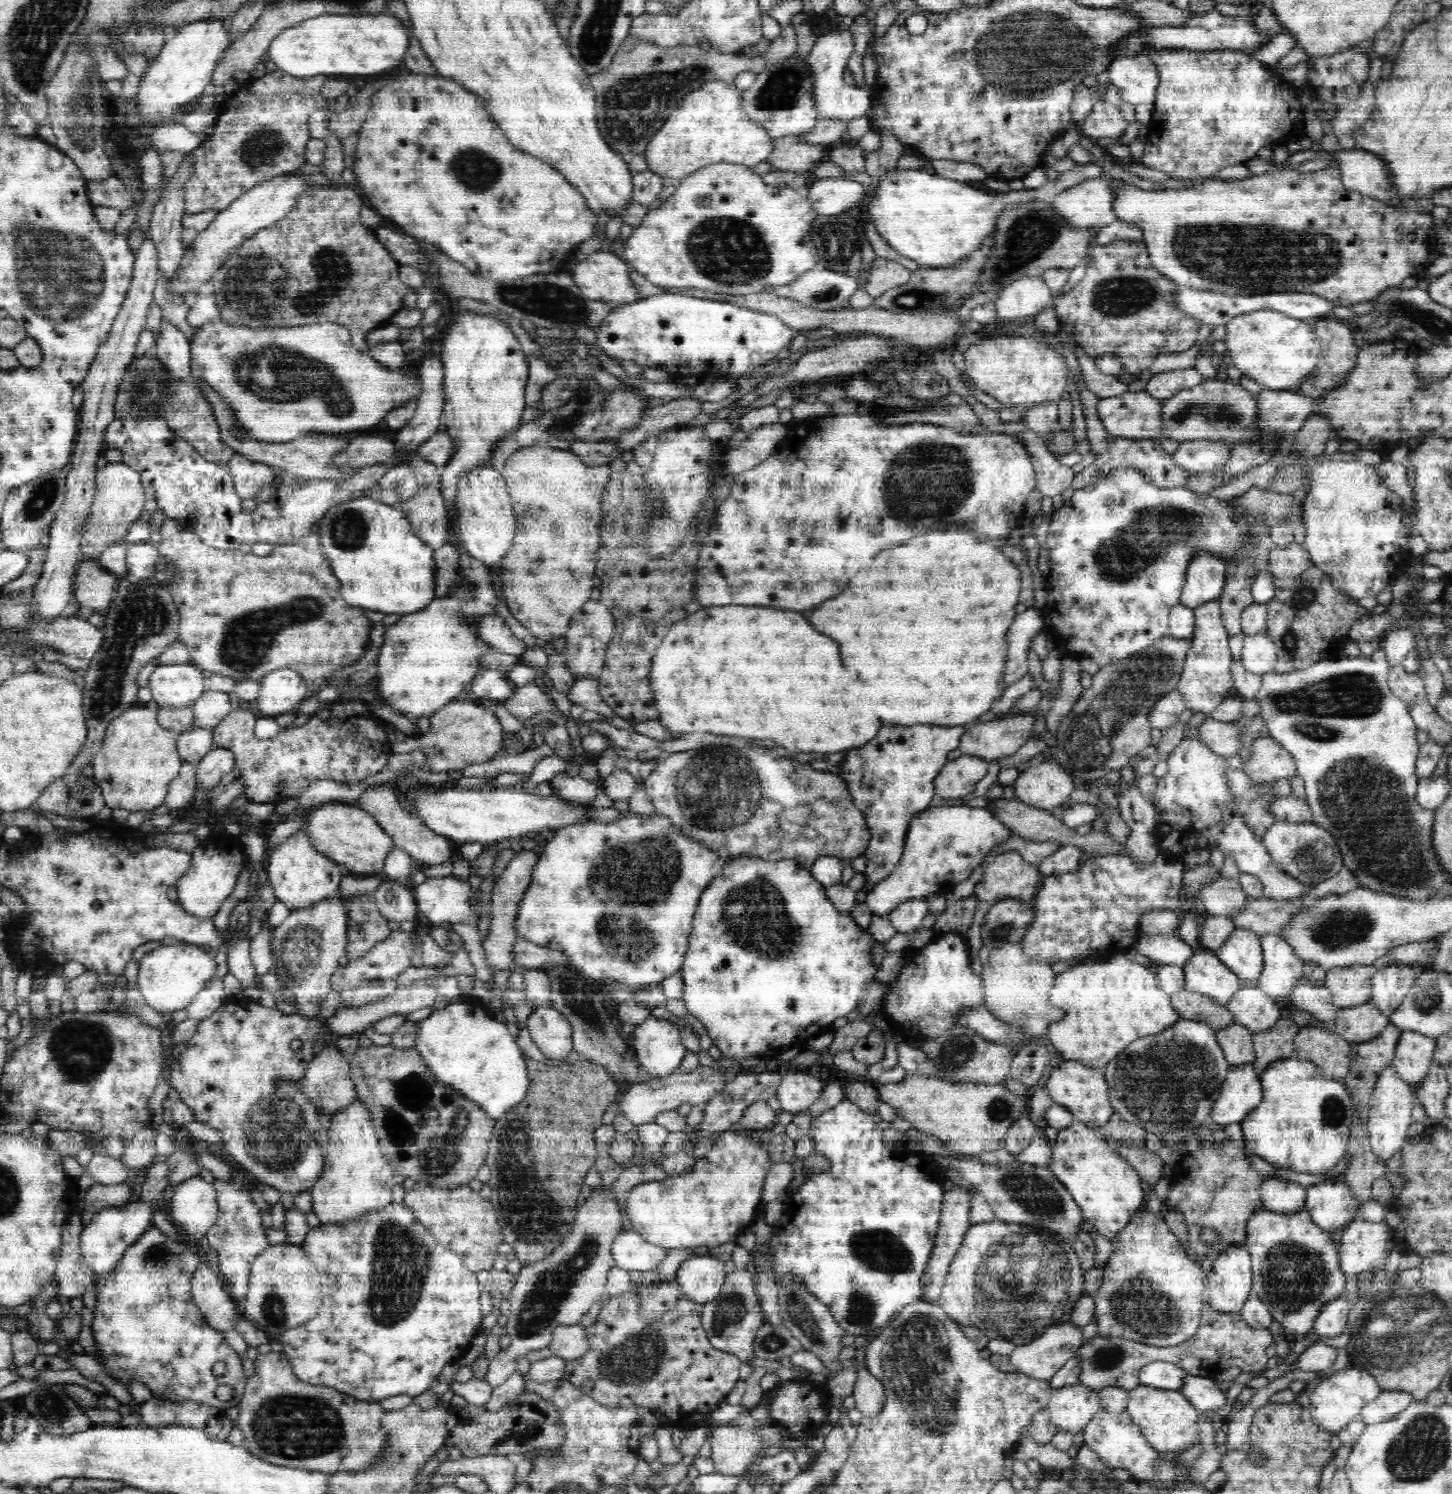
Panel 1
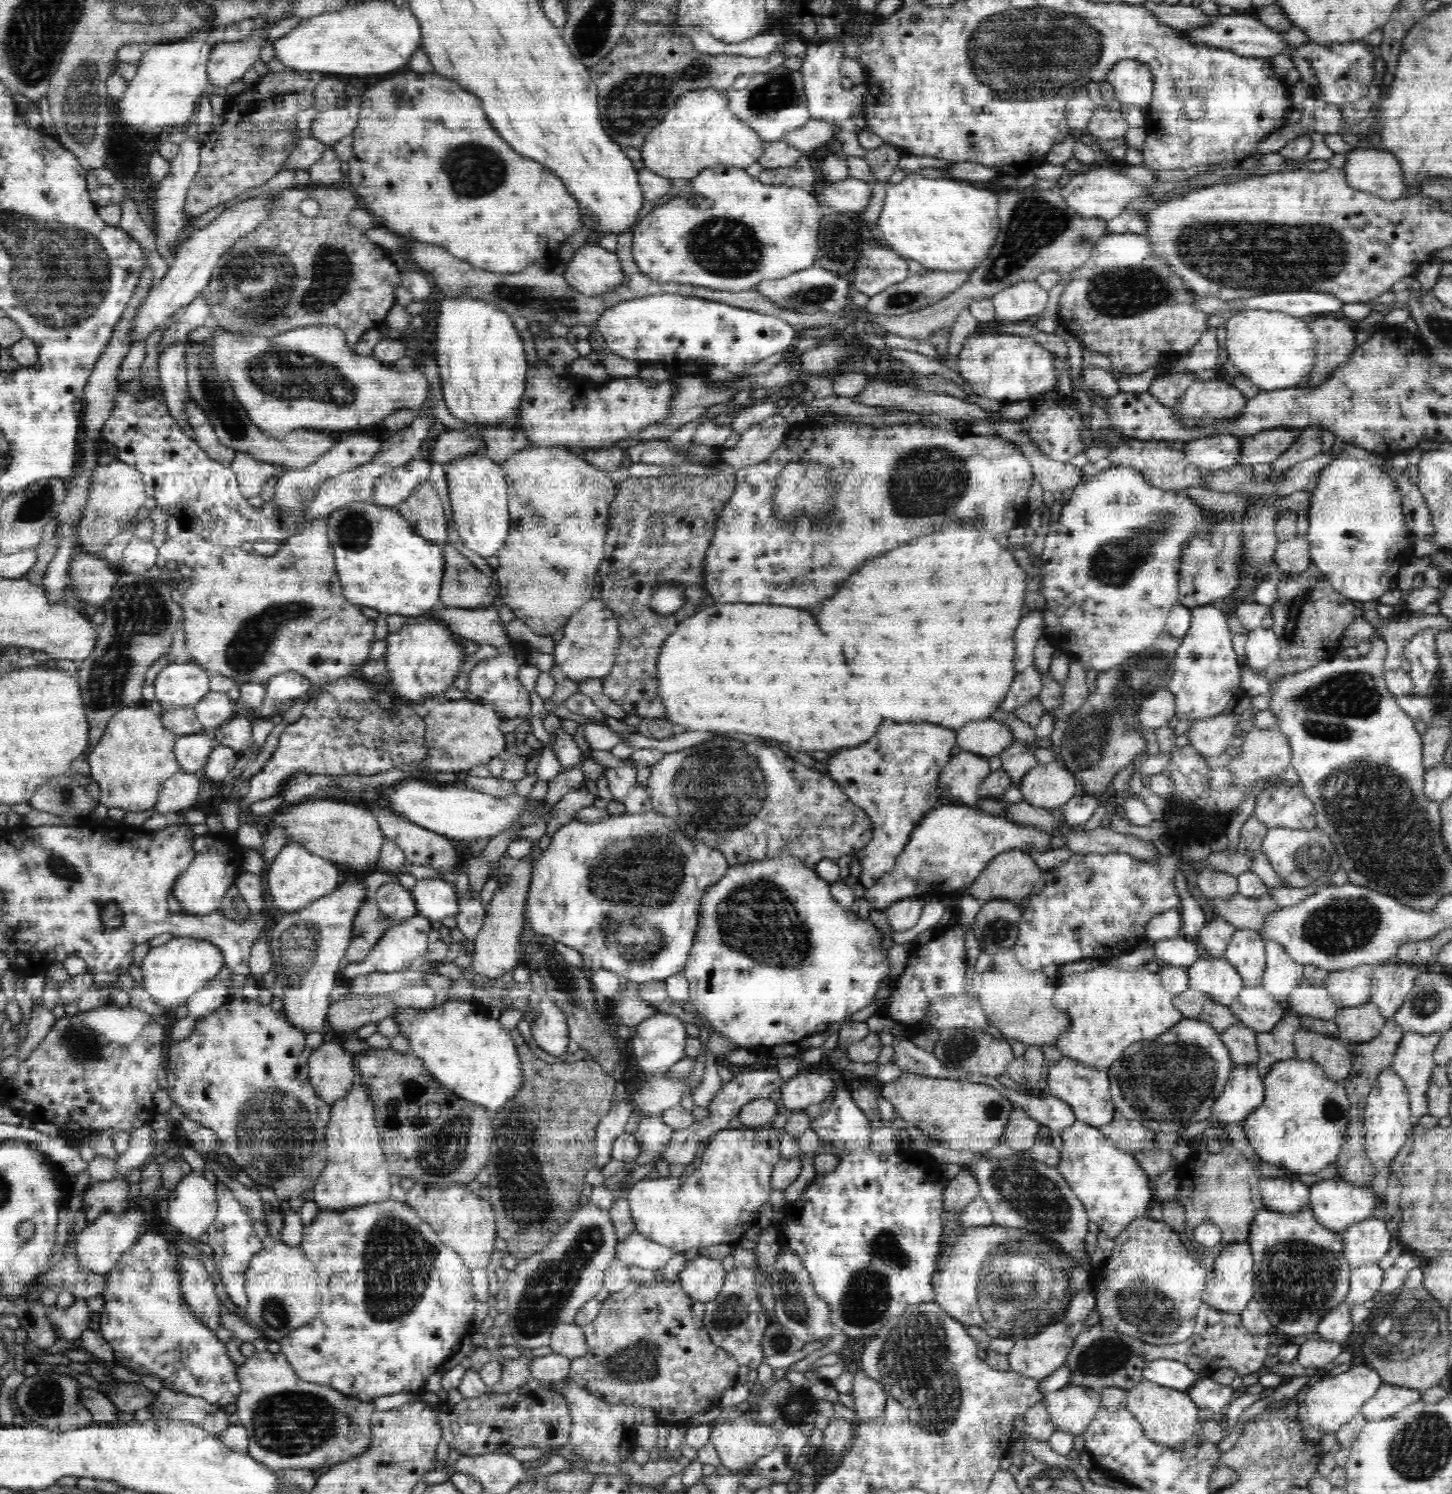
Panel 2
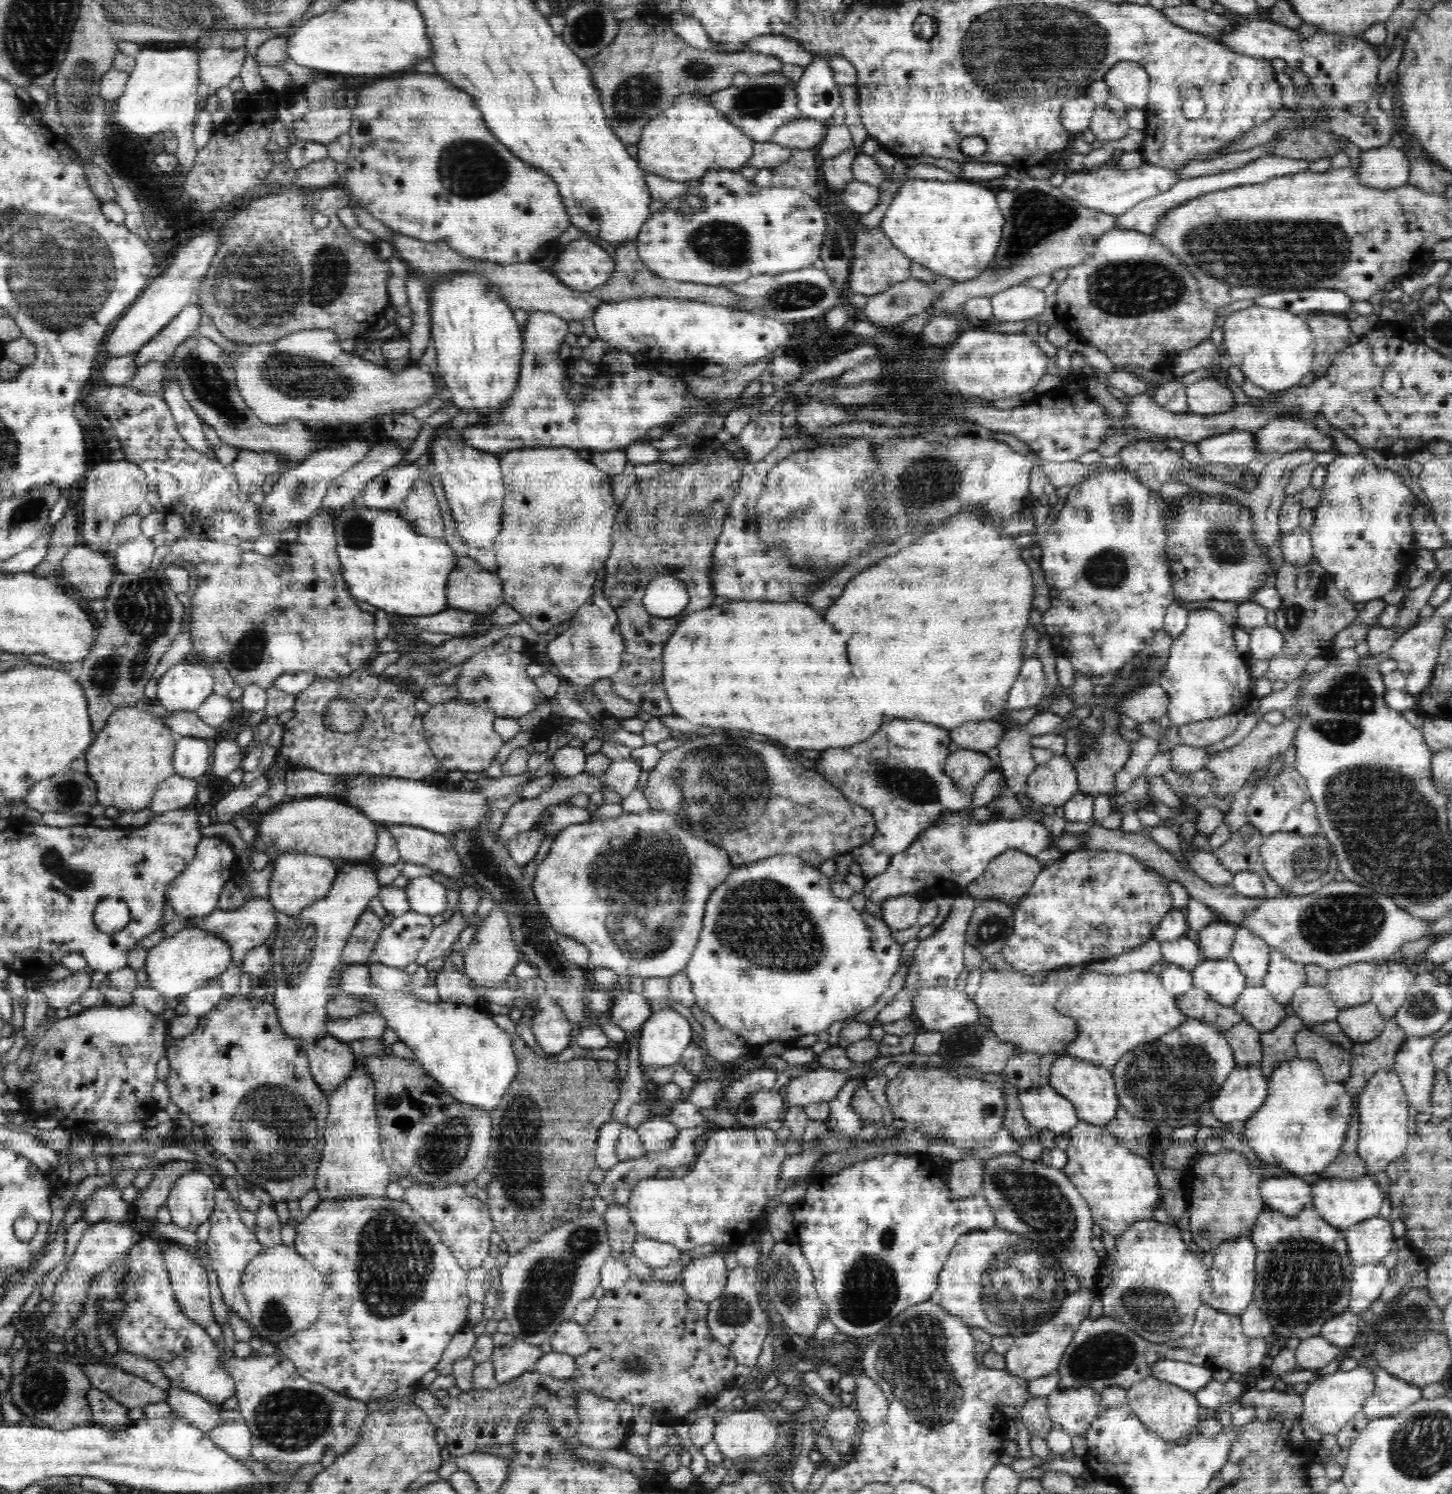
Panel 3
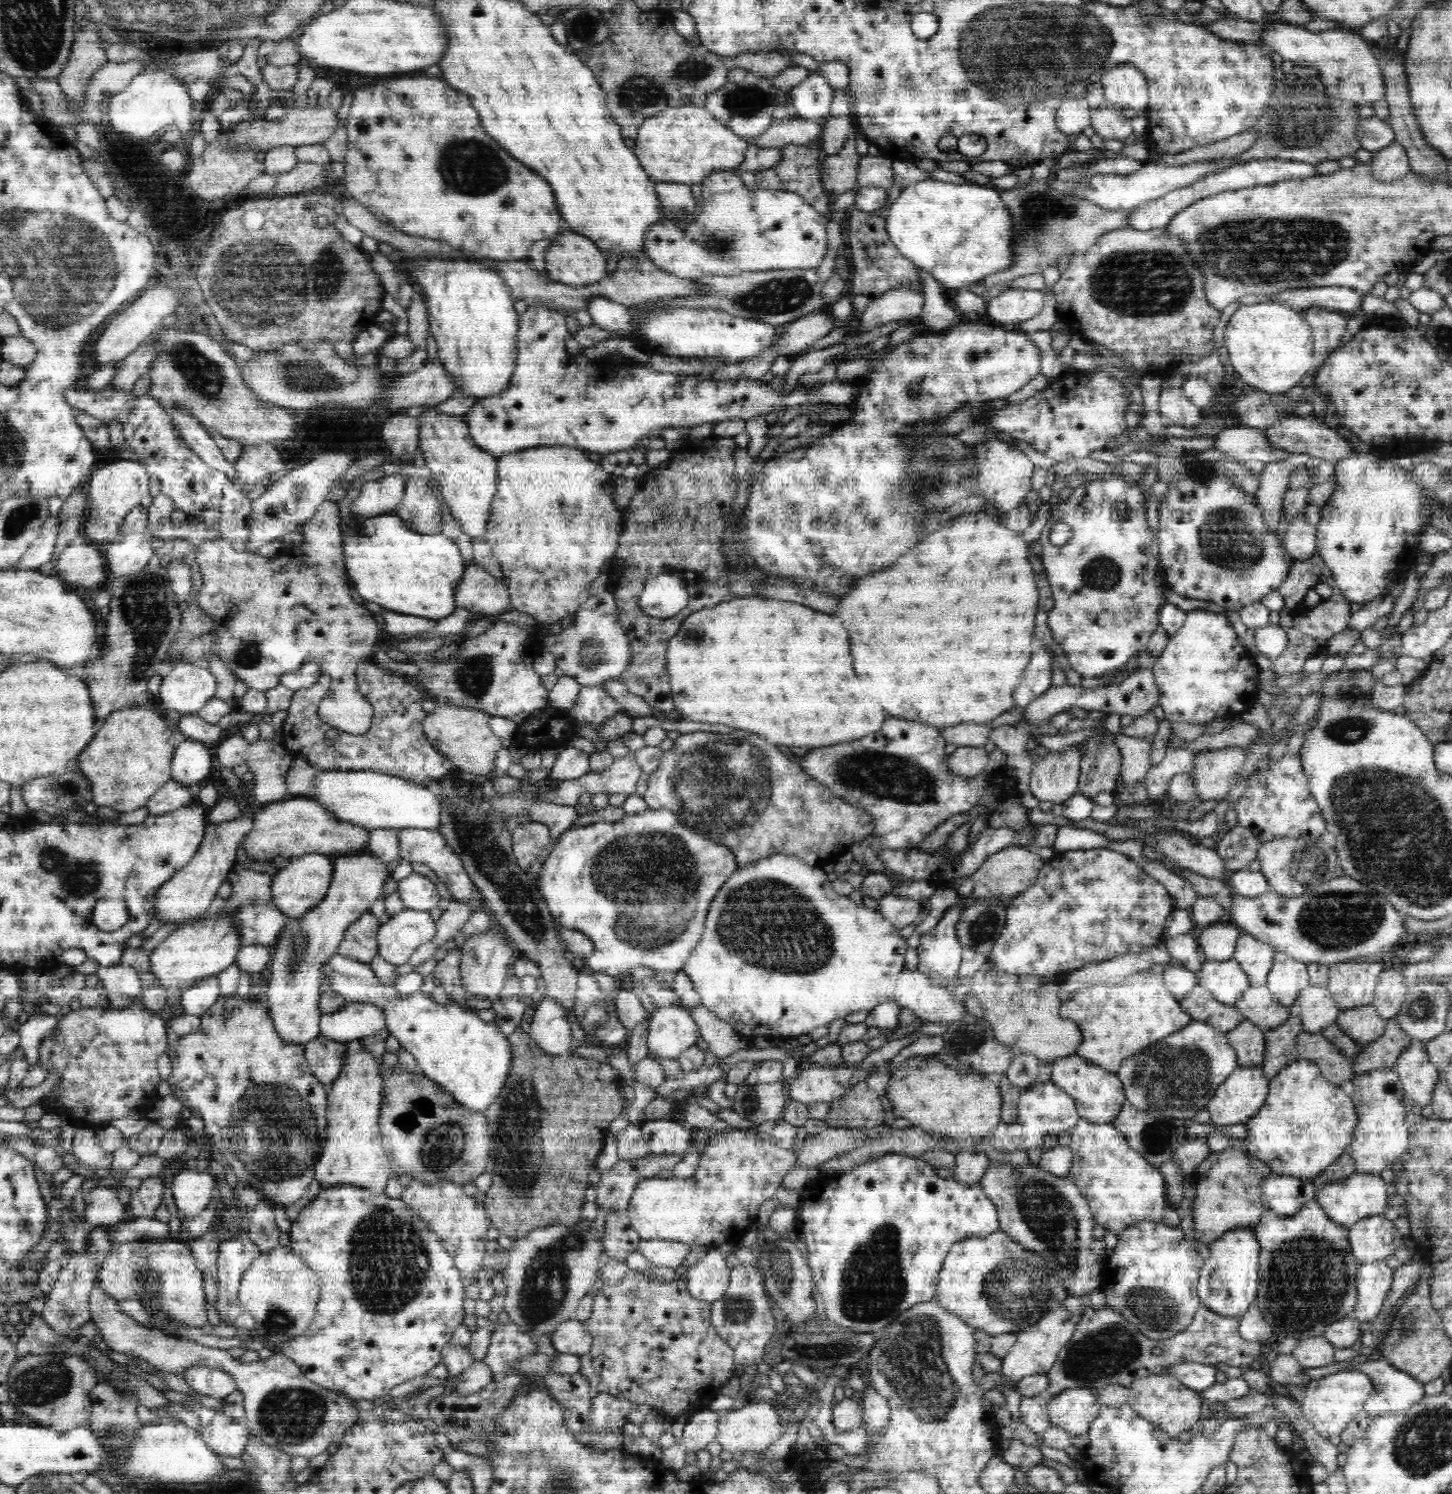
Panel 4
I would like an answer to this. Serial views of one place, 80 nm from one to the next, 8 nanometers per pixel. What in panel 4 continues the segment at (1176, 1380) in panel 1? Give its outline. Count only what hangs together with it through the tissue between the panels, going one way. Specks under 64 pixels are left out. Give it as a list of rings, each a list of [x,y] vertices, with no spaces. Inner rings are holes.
[[[1180,1363],[1170,1367],[1163,1374],[1173,1376],[1188,1388],[1201,1392],[1216,1384],[1216,1371],[1214,1364]]]

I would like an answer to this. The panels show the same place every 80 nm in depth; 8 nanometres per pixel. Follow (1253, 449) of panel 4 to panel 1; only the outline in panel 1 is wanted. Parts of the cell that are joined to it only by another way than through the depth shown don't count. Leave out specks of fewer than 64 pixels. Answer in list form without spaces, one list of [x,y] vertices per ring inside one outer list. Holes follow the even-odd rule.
[[[1192,440],[1181,442],[1171,455],[1176,466],[1190,473],[1212,473],[1230,456],[1232,444],[1213,440]]]

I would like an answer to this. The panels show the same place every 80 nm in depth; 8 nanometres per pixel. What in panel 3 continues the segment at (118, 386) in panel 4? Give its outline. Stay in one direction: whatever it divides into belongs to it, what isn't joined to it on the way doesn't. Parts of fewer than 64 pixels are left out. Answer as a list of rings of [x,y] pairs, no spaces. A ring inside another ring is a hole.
[[[196,300],[185,306],[154,338],[139,348],[136,369],[151,360],[166,361],[180,341],[197,334],[203,313]]]

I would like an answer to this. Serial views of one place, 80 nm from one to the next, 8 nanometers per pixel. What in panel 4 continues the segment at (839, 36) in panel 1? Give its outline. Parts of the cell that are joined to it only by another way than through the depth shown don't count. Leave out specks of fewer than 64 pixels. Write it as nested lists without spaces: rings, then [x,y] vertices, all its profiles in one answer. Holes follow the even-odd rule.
[[[812,72],[789,91],[789,106],[797,117],[818,119],[831,114],[834,88],[822,72]]]

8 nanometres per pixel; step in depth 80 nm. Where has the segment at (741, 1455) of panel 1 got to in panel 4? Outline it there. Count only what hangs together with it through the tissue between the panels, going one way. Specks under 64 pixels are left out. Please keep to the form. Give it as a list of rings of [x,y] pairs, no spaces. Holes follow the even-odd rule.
[[[758,1402],[758,1404],[750,1404],[750,1406],[740,1405],[740,1410],[732,1408],[722,1413],[717,1424],[715,1440],[722,1447],[724,1456],[730,1456],[737,1451],[766,1451],[782,1434],[783,1426],[780,1426],[775,1406],[772,1403],[768,1404],[768,1402]]]

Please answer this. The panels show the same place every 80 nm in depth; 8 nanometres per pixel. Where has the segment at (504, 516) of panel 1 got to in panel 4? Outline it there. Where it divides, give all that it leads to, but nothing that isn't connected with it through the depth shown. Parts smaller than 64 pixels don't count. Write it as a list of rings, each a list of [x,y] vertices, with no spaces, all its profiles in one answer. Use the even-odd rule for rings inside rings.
[[[434,410],[426,412],[422,416],[422,426],[418,422],[418,436],[420,441],[420,454],[424,454],[423,464],[428,464],[428,468],[432,471],[432,475],[438,481],[438,489],[440,495],[446,505],[450,508],[450,513],[460,524],[460,530],[470,538],[484,537],[486,532],[487,518],[491,516],[491,502],[494,501],[496,485],[498,485],[498,469],[496,469],[497,456],[490,454],[486,450],[482,450],[479,445],[474,442],[469,433],[469,426],[466,426],[460,416],[442,416],[436,414]]]

